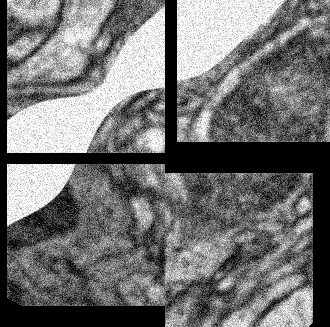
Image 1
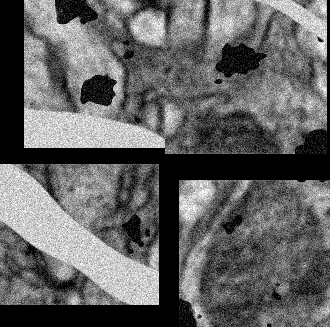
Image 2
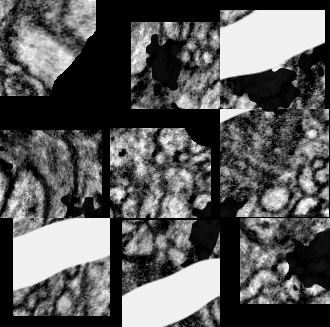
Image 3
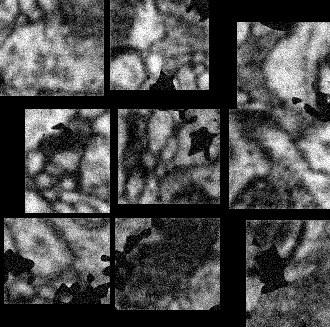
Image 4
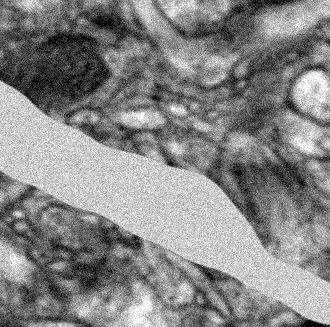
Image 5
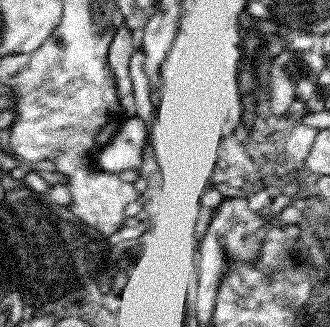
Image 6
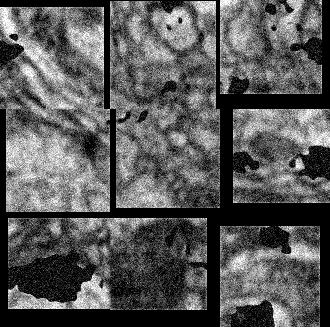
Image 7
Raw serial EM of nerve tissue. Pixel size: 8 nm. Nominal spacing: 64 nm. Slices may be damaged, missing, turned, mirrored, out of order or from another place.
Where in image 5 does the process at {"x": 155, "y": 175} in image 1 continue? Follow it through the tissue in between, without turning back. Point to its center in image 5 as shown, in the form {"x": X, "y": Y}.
{"x": 134, "y": 120}

